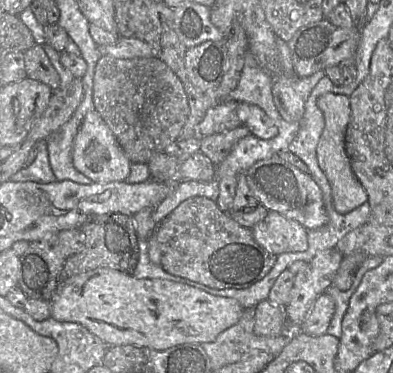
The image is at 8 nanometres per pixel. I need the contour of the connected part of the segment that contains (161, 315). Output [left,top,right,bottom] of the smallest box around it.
[50,267,244,351]

